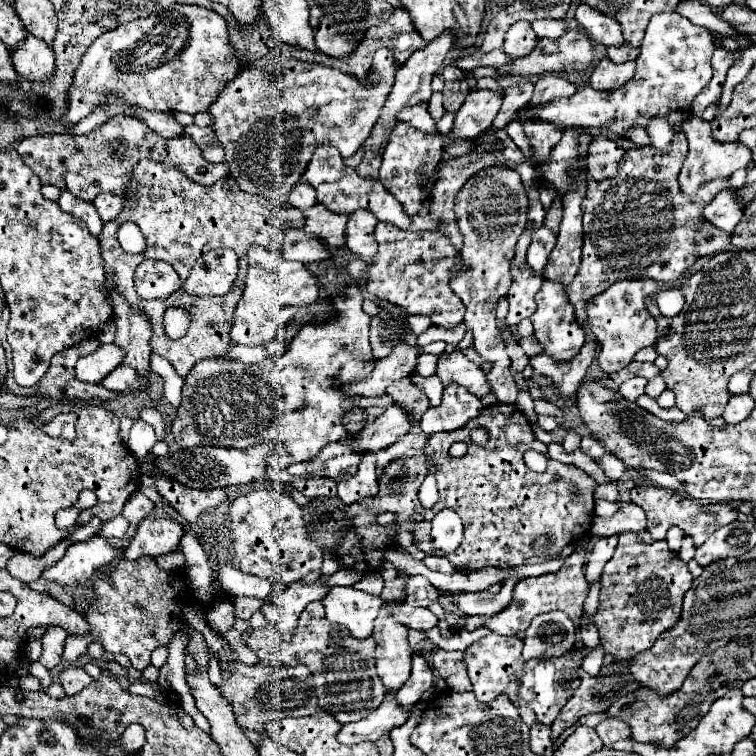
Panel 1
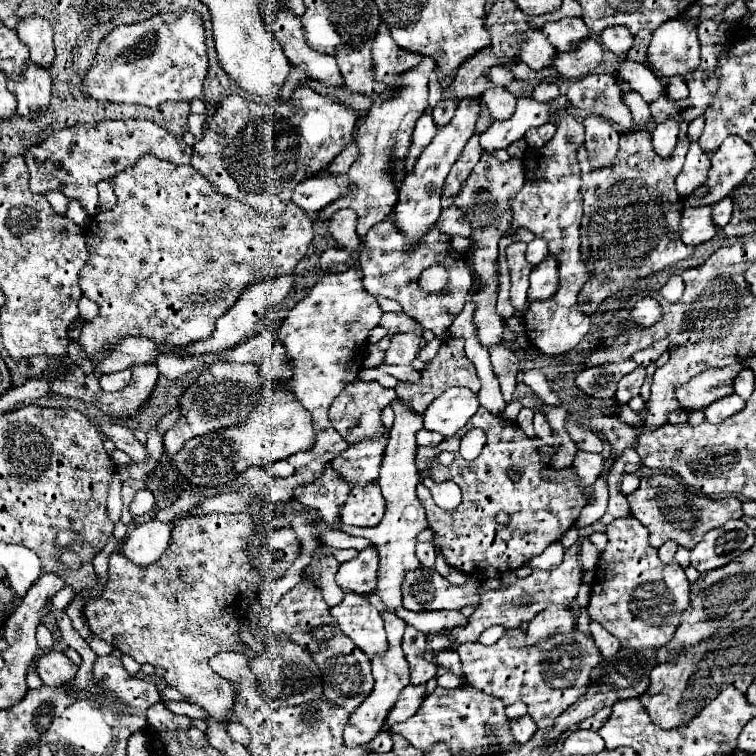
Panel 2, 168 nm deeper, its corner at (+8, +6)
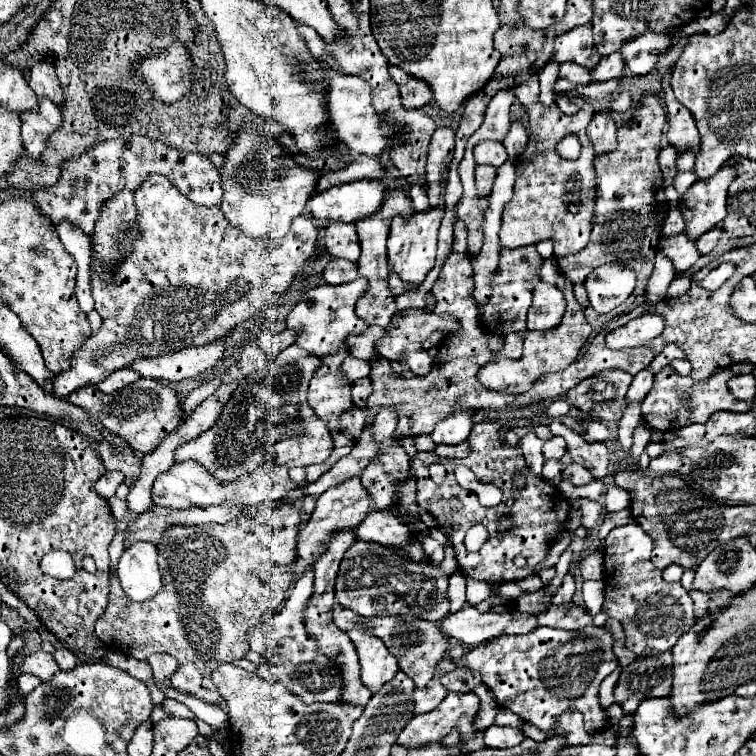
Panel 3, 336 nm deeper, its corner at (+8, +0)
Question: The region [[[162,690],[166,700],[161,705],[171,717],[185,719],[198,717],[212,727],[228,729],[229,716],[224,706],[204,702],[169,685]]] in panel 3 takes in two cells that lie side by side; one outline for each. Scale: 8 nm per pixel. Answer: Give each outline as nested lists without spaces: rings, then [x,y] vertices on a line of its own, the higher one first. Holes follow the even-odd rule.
[[[169,685],[162,690],[166,699],[174,699],[182,702],[182,704],[192,710],[195,717],[203,720],[206,724],[212,727],[228,729],[229,716],[224,706],[204,702],[199,698],[189,696],[189,694],[185,694],[184,692],[179,692],[179,690],[171,688]]]
[[[166,699],[162,702],[162,708],[168,712],[171,717],[185,718],[185,719],[194,719],[194,713],[190,708],[187,708],[186,705],[182,702],[178,702],[174,699]]]

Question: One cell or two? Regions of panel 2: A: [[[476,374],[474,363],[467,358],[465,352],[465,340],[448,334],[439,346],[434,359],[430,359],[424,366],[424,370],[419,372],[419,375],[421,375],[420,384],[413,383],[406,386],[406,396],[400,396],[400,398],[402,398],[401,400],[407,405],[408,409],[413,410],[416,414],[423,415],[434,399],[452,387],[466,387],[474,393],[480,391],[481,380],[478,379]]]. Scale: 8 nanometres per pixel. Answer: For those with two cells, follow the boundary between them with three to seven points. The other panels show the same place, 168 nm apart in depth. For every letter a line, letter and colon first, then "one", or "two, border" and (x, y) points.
A: one

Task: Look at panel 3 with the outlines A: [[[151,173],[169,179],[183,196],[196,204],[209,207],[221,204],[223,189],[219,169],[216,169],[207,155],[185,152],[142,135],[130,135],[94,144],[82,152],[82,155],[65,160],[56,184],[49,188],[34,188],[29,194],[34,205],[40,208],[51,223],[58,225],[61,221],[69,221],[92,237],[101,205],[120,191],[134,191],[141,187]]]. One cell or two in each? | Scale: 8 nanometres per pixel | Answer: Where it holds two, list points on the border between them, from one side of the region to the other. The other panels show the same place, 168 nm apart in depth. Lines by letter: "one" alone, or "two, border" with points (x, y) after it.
A: one

